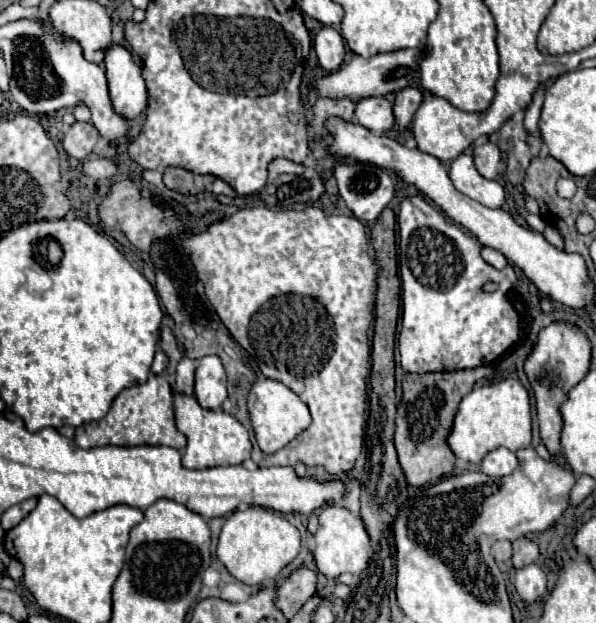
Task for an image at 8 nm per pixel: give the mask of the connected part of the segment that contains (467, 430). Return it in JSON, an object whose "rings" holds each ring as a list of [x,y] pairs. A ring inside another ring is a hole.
{"rings":[[[505,379],[499,383],[483,385],[465,395],[459,403],[457,415],[453,419],[447,445],[455,457],[479,465],[483,457],[497,449],[507,447],[511,451],[529,447],[531,443],[531,403],[527,389],[517,379]]]}

